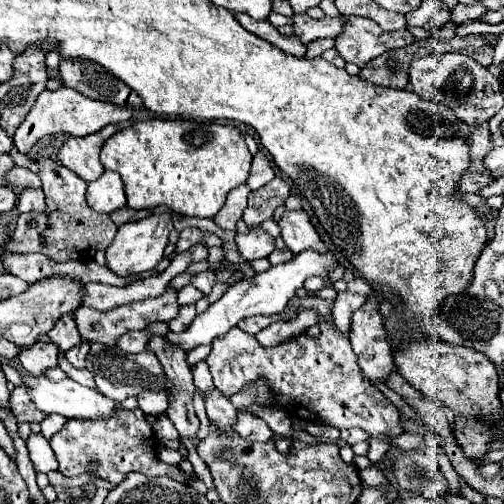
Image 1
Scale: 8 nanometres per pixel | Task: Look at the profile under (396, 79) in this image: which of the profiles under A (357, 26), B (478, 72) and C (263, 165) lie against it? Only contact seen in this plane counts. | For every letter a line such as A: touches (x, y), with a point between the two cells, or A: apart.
A: touches (384, 52)
B: touches (408, 70)
C: apart

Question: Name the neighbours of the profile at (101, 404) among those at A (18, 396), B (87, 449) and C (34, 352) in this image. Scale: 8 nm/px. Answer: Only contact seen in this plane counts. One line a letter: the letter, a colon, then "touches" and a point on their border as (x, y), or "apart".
A: touches (33, 401)
B: touches (95, 418)
C: touches (33, 375)

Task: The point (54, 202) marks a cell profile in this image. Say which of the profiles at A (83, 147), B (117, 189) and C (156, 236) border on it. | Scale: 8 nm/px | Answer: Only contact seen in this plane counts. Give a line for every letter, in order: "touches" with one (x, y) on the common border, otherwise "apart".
A: touches (72, 171)
B: touches (90, 206)
C: touches (113, 239)

